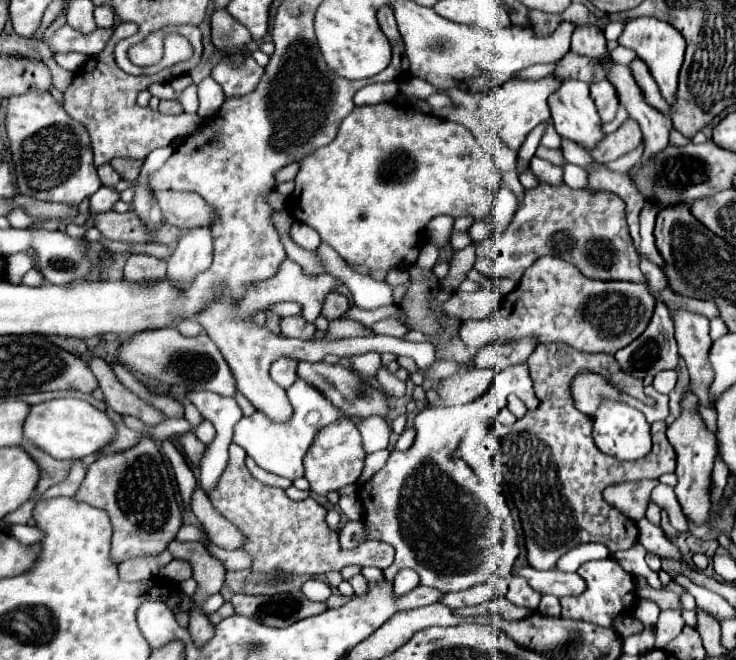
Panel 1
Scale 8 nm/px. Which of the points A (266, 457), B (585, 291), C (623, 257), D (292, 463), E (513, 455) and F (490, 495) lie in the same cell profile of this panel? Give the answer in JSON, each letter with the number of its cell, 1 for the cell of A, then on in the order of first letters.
{"A":1,"B":2,"C":3,"D":1,"E":4,"F":5}

